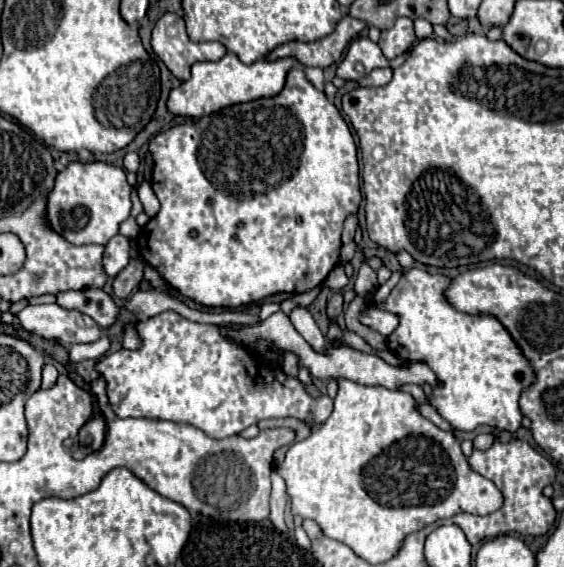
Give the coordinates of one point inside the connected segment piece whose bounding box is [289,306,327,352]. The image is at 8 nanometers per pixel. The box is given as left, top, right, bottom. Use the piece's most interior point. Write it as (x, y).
(301, 318)

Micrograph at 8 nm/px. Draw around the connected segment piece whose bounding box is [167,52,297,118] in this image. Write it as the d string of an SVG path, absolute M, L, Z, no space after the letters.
M227 52L219 62L197 62L191 68L191 78L181 82L181 86L173 88L167 98L167 110L173 116L185 116L185 118L203 118L207 114L213 114L221 108L239 104L239 102L251 102L257 98L269 98L281 92L285 84L287 70L295 66L297 60L293 58L281 58L275 62L269 60L257 60L253 64L243 64L233 52Z

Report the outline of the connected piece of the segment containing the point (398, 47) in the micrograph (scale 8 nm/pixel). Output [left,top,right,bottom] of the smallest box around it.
[379,18,415,60]

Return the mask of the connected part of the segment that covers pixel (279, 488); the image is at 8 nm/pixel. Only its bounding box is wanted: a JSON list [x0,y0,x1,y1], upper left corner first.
[269,472,287,532]

